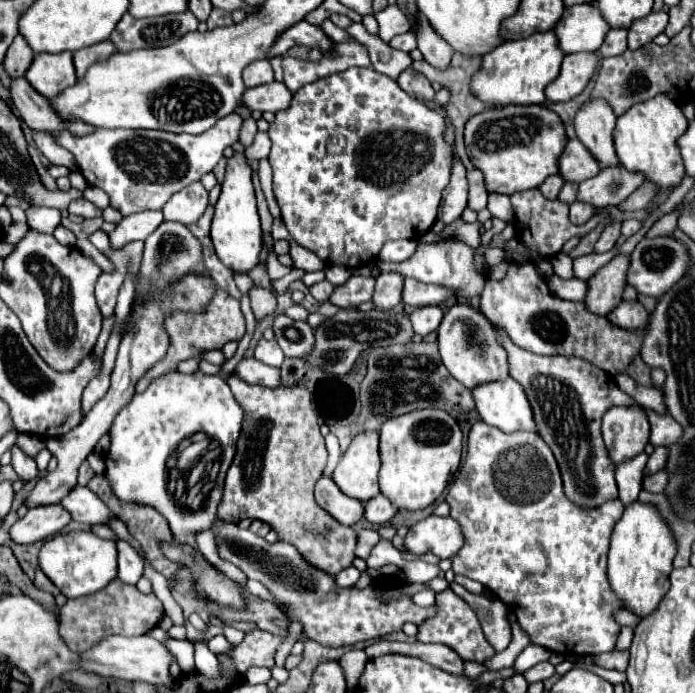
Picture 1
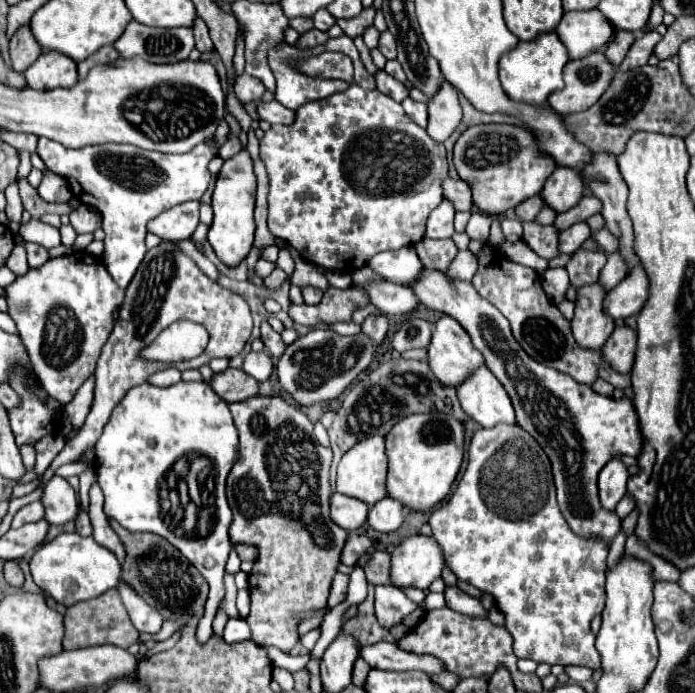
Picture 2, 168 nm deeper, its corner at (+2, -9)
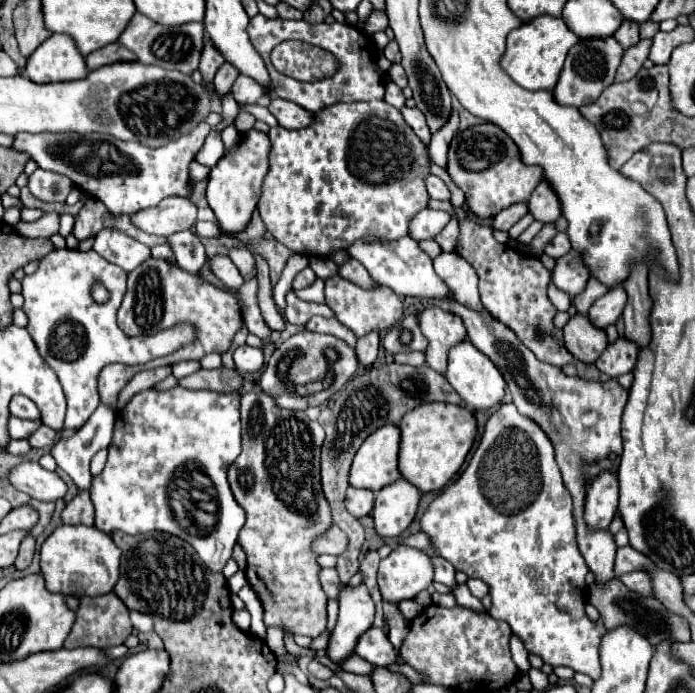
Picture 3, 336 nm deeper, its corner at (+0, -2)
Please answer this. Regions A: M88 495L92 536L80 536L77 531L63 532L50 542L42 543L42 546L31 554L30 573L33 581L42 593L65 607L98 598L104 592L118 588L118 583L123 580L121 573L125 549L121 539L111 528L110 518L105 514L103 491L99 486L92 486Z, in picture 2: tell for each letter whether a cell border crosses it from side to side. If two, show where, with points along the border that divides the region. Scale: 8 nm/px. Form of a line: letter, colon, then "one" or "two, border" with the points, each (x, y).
A: two, border (92, 536), (107, 548), (121, 563)

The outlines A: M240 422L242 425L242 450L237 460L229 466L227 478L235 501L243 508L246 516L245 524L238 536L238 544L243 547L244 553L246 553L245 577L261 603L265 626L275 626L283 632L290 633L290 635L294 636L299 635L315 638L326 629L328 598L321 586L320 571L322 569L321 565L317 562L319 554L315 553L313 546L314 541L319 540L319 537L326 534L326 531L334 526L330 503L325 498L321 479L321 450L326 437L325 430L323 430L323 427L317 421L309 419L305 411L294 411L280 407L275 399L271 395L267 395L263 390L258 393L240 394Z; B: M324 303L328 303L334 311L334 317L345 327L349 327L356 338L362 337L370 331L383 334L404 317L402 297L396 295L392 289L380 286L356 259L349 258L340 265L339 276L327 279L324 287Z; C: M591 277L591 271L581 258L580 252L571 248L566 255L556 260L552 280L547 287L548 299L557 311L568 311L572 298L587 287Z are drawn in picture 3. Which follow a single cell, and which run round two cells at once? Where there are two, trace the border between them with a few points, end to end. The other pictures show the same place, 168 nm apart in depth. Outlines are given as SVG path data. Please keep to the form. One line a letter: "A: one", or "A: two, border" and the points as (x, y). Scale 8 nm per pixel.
A: one
B: two, border (339, 276), (347, 278), (356, 285), (367, 289), (376, 289), (380, 286)
C: two, border (552, 280), (559, 288), (565, 290), (572, 297)

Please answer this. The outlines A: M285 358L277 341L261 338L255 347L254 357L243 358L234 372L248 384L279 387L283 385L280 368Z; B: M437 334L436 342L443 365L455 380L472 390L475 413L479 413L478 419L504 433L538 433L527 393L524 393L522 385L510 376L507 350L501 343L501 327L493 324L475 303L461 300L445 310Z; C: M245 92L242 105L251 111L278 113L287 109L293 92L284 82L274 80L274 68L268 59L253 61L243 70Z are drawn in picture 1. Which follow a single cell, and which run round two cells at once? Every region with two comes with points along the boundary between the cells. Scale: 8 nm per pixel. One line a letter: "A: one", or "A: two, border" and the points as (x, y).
A: two, border (253, 358), (257, 358), (265, 364), (280, 367)
B: two, border (509, 376), (478, 384), (471, 389)
C: two, border (273, 79), (271, 82), (257, 84), (246, 89)

